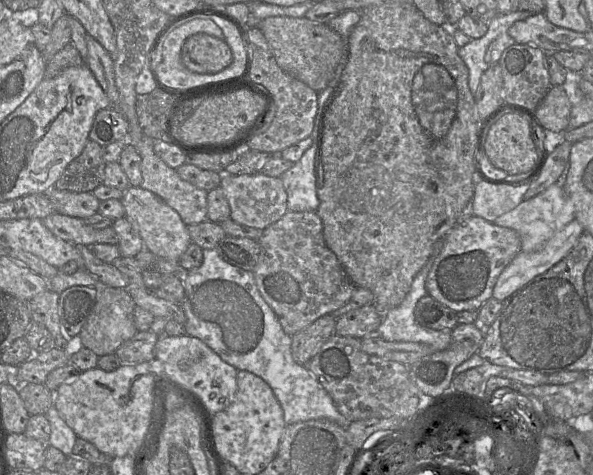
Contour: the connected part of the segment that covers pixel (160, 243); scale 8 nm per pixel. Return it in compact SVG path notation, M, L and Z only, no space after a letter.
M129 186L124 191L121 202L125 210L125 217L139 233L144 248L160 258L179 261L192 241L187 225L178 213L158 196L141 187Z

